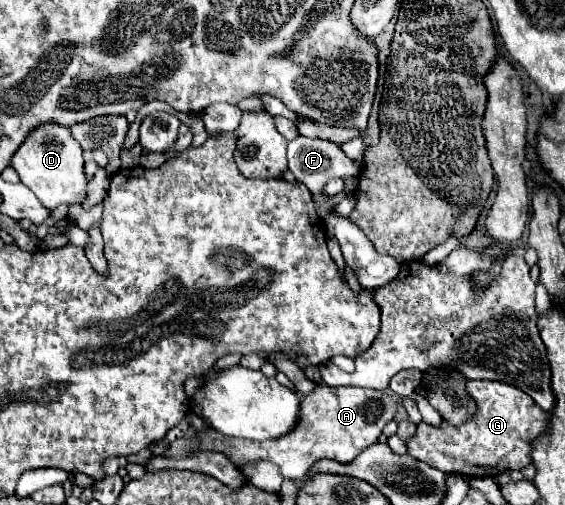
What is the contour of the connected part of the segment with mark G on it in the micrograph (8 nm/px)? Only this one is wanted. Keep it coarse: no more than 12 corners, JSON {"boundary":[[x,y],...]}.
{"boundary":[[467,380],[477,410],[419,422],[407,454],[467,478],[523,470],[549,414],[523,390]]}

